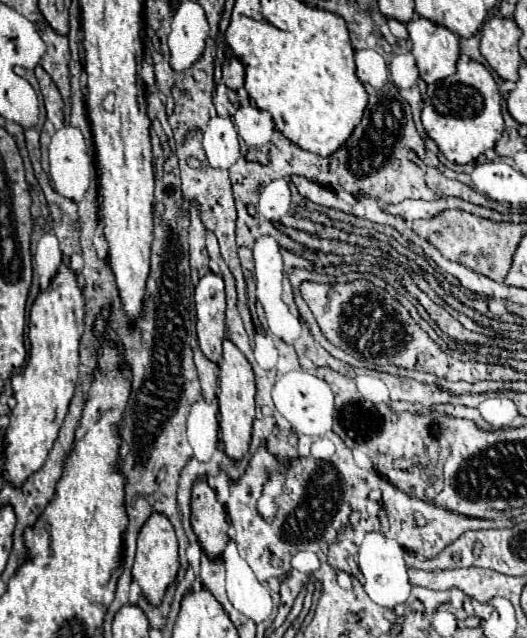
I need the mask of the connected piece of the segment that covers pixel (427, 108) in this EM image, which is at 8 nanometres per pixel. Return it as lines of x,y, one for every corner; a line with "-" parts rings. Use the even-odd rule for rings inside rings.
469,58
457,62
457,72
437,84
429,84
423,102
423,128
439,152
453,164
469,164
491,150
503,134
501,94
491,72

